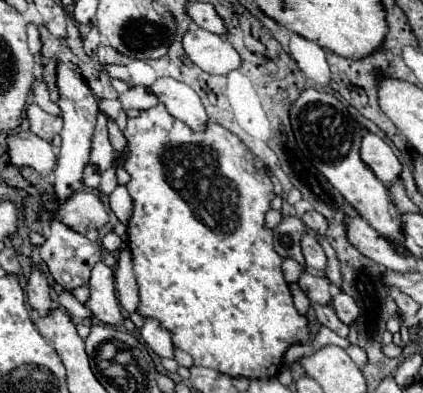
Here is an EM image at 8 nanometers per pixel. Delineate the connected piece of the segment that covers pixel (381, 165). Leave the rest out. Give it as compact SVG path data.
M365 131L361 141L361 159L383 183L391 183L401 173L401 163L391 151L391 147L377 135Z

